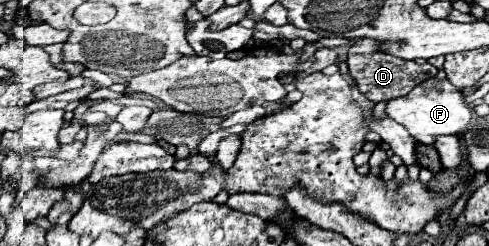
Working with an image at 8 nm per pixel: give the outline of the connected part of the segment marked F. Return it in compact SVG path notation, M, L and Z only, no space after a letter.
M427 79L425 83L417 85L409 95L393 99L387 103L385 113L403 125L413 139L417 139L423 145L431 145L437 135L461 135L473 117L473 109L463 103L463 93L457 91L447 79Z

